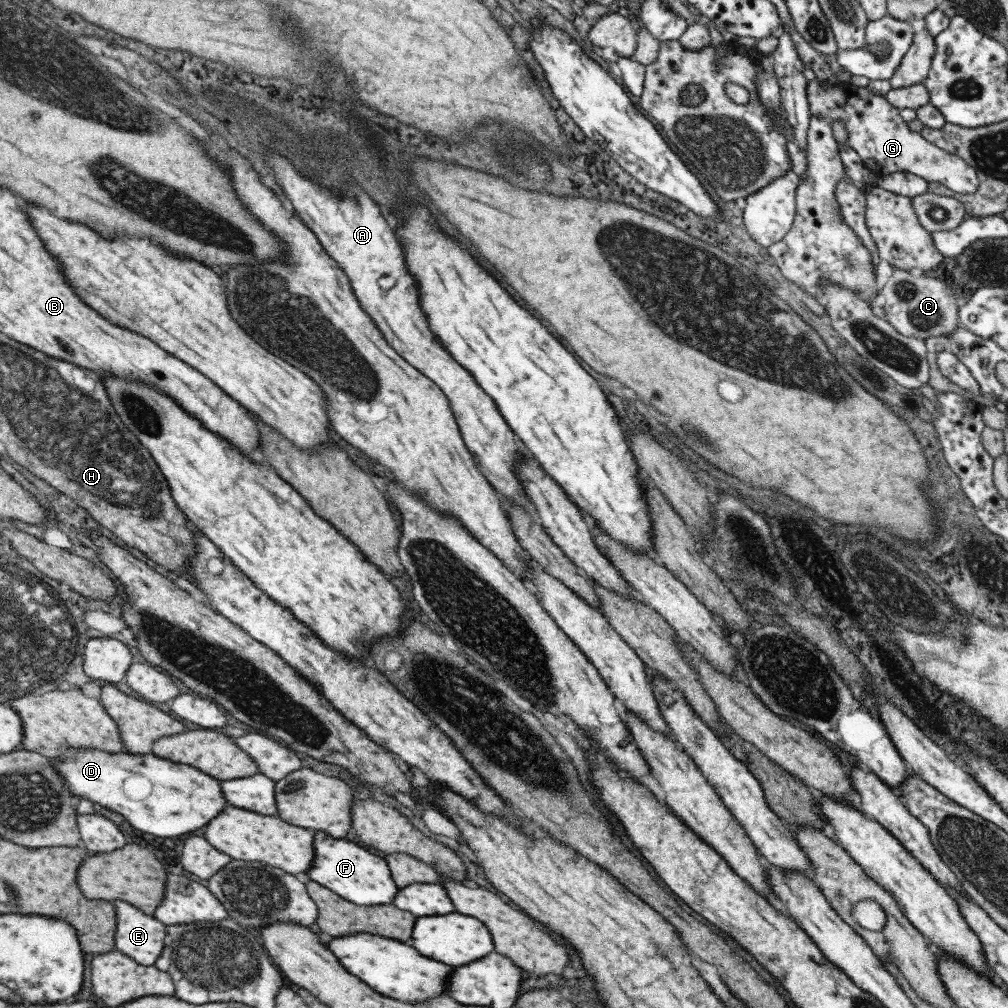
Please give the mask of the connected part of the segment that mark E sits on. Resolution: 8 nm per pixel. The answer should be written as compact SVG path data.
M117 902L115 949L136 964L150 966L164 949L166 925L127 902Z

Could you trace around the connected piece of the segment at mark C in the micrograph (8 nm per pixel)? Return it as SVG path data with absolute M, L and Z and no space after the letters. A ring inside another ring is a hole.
M891 267L892 275L881 288L880 294L885 300L883 319L899 334L924 341L929 336L945 336L958 327L958 306L951 288L929 273L912 273Z

